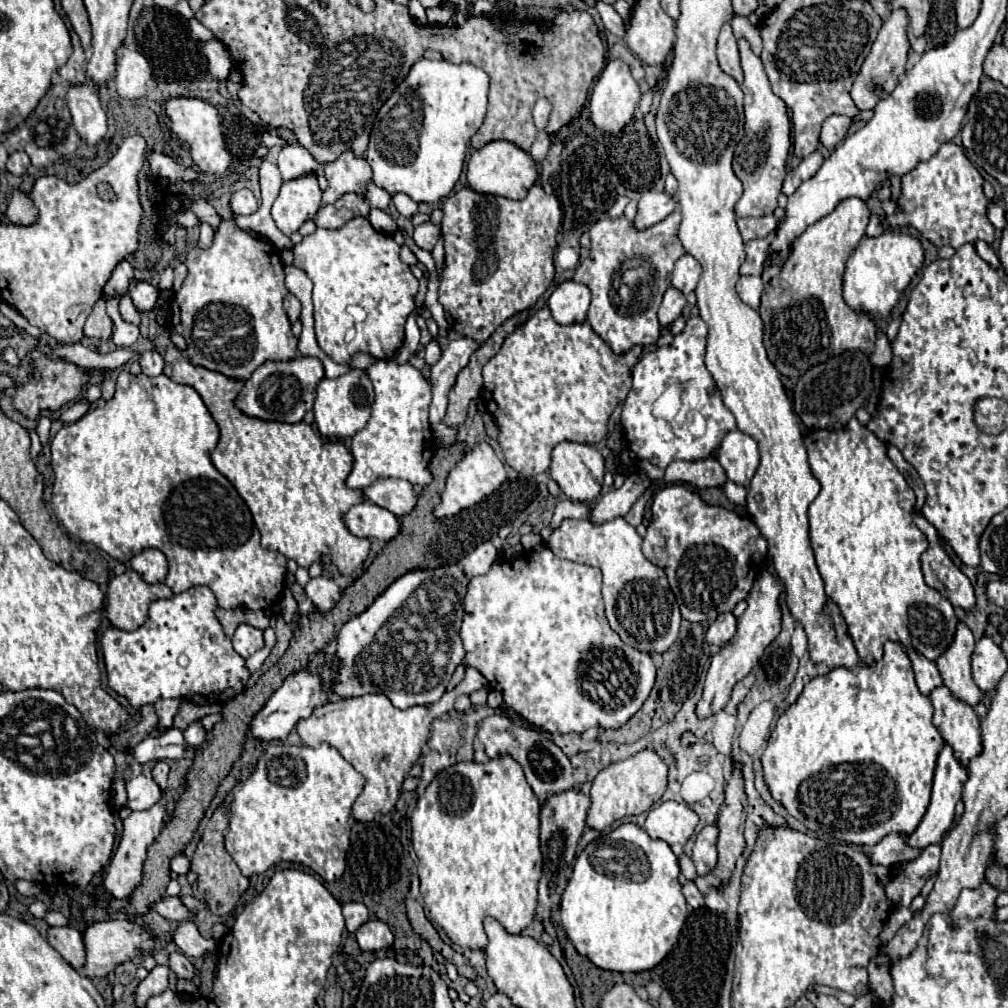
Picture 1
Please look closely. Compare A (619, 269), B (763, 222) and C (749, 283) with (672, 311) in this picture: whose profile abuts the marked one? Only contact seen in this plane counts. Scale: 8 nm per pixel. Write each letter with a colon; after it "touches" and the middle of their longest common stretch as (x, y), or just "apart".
A: touches (658, 309)
B: apart
C: apart

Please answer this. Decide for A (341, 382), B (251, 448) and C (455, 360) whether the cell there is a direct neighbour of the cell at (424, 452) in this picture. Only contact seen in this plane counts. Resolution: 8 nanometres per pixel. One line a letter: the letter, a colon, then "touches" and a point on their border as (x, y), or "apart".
A: touches (371, 406)
B: touches (349, 471)
C: touches (428, 408)

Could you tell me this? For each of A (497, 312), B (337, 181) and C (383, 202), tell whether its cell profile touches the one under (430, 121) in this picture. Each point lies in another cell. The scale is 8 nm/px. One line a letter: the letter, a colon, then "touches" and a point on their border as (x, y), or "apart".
A: touches (446, 197)
B: touches (369, 167)
C: touches (381, 188)

